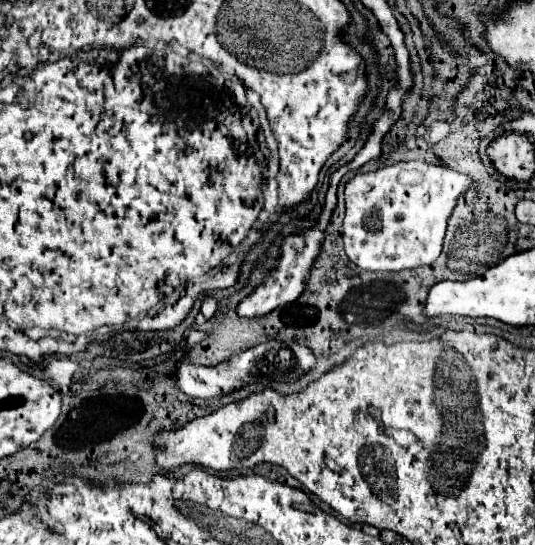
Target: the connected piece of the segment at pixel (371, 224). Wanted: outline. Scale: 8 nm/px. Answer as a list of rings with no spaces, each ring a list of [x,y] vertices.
[[[398,162],[376,172],[356,174],[346,184],[344,248],[362,270],[398,272],[432,264],[442,252],[448,218],[460,194],[474,188],[468,174],[426,162]]]

